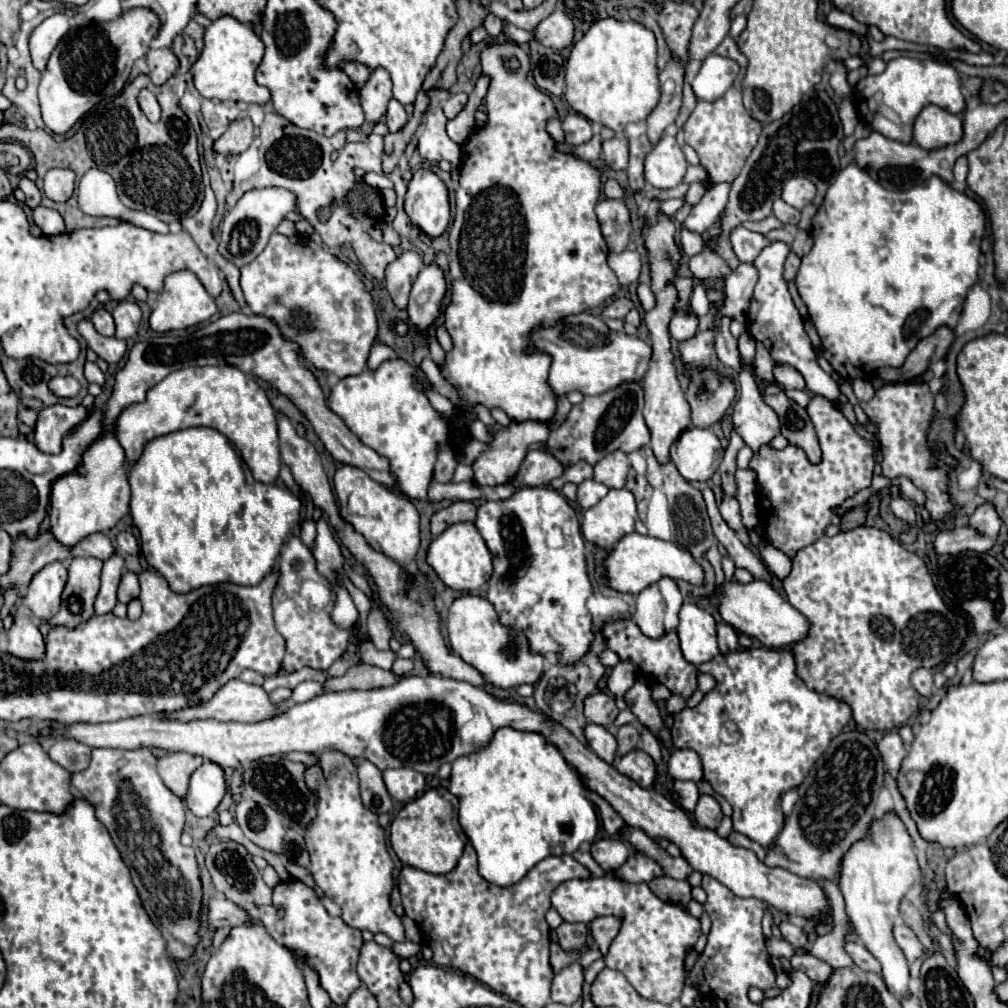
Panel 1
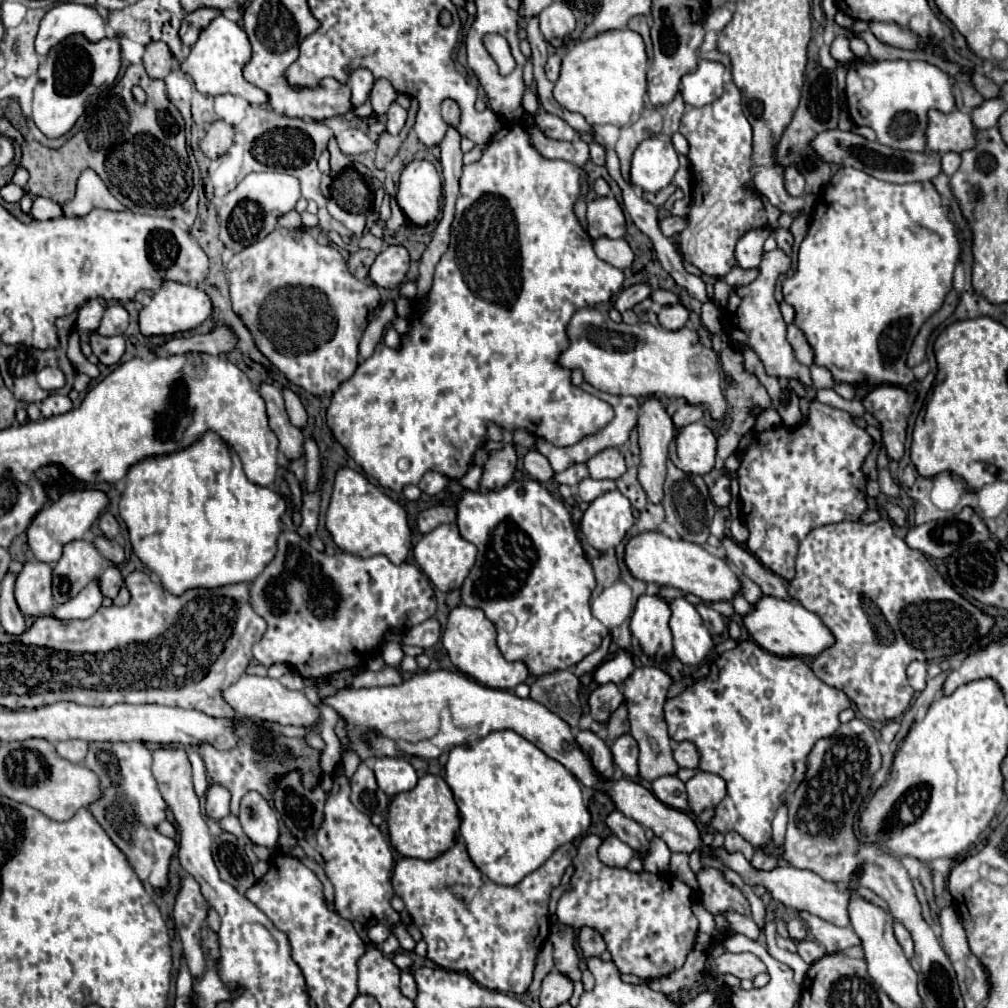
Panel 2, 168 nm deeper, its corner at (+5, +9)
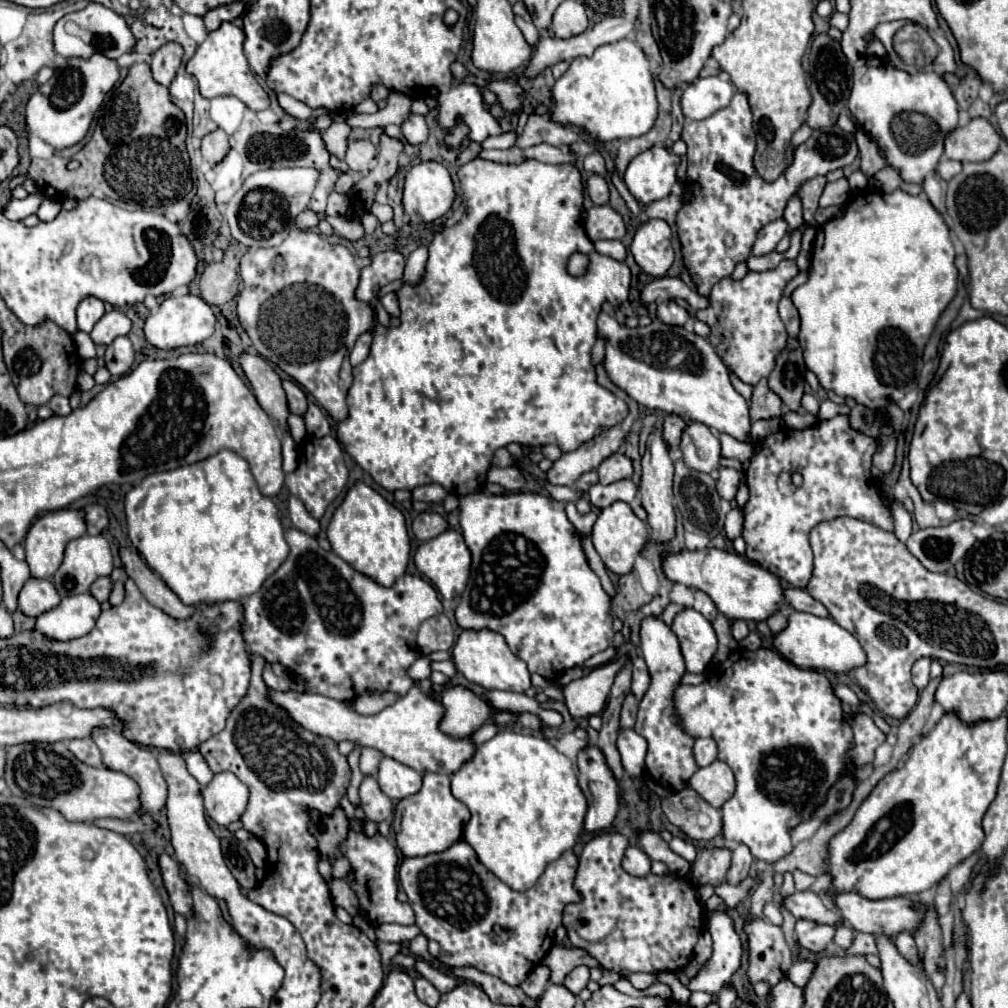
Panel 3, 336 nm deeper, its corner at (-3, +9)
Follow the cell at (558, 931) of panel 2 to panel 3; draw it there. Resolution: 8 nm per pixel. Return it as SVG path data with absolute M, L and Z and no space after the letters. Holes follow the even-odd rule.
M577 967L575 971L571 971L571 975L567 975L567 979L565 979L563 985L573 995L579 995L587 987L587 981L589 981L589 967Z

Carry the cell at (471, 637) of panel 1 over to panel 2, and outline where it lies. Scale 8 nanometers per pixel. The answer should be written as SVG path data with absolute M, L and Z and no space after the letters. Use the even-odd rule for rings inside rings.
M463 603L453 607L449 617L447 617L447 625L445 625L441 641L443 641L443 647L447 649L453 665L461 673L465 673L465 675L473 677L475 681L479 681L481 685L511 691L529 677L527 665L523 661L511 663L501 655L501 651L497 647L495 625L477 607L467 607Z

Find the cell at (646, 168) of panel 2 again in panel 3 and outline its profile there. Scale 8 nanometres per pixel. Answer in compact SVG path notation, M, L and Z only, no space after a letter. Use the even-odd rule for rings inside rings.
M651 147L639 153L627 167L623 181L631 195L641 203L653 203L671 193L677 181L679 157L667 147Z

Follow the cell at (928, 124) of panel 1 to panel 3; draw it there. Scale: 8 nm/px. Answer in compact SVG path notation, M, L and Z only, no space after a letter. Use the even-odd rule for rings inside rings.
M971 119L963 129L955 129L945 139L945 155L955 161L983 161L999 151L1001 135L987 119Z

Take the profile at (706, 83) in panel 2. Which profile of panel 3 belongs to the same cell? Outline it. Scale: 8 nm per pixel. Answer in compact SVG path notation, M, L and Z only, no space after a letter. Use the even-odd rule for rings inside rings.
M707 77L689 83L689 87L681 95L681 109L685 119L707 119L715 111L727 107L735 87L725 77Z

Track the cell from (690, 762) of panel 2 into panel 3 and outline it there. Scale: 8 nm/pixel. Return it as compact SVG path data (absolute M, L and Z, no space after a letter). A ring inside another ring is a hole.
M695 739L693 753L695 753L695 761L697 761L699 767L711 765L717 759L717 743L715 743L715 739Z

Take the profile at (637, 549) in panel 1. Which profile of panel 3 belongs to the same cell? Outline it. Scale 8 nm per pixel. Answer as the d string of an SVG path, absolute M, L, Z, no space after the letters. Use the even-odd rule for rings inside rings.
M703 549L703 551L681 551L675 555L667 555L663 563L665 575L673 583L683 583L693 589L705 591L717 609L725 613L729 619L743 619L743 621L765 621L789 603L785 601L785 587L781 579L771 571L745 561L737 553L727 553L721 549Z

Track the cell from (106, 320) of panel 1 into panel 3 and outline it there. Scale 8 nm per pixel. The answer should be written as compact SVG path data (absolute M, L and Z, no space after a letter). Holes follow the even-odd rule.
M85 297L77 307L77 327L85 333L91 333L93 325L103 317L105 307L97 297Z

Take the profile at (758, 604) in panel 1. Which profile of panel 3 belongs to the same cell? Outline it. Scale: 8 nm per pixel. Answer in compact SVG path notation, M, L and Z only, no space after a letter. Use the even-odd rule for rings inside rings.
M791 611L787 621L789 621L787 629L775 635L775 647L793 665L801 669L815 669L815 671L851 673L855 667L867 663L867 655L861 649L859 641L849 631L839 627L833 619L821 619L809 613Z

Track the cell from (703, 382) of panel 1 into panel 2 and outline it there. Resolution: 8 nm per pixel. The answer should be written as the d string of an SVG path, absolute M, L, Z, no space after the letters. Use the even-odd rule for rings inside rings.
M667 399L667 413L671 415L675 427L685 427L703 419L703 407L687 403L685 399Z

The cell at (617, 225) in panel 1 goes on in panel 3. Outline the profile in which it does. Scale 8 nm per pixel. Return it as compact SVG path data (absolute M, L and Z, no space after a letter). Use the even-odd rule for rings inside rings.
M609 205L591 207L585 217L585 233L591 241L599 239L623 239L625 235L625 223L621 215L611 209Z

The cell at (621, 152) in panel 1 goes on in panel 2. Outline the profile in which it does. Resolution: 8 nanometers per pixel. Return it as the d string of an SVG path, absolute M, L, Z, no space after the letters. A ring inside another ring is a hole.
M595 141L589 147L591 147L591 161L595 165L605 165L605 161L607 161L607 149L603 145L595 143Z

